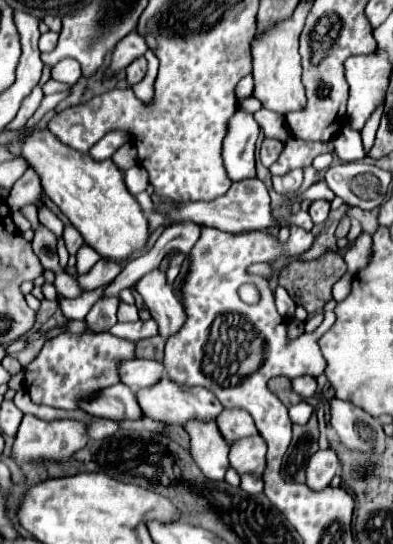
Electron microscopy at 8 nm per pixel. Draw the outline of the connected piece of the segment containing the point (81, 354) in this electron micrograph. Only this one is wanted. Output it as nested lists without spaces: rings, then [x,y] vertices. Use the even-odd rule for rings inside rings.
[[[59,333],[45,341],[39,355],[25,369],[25,387],[33,403],[57,409],[77,409],[77,401],[119,383],[117,363],[131,359],[133,343],[111,333]]]

